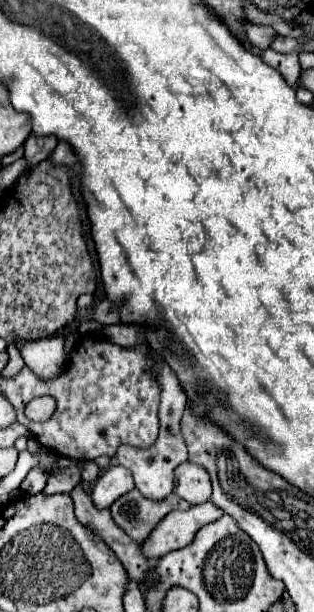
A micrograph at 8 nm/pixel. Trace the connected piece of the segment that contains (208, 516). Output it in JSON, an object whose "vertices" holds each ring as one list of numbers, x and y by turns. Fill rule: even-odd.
{"vertices":[[205,501,187,511,171,511,157,525,157,529,153,529,151,537,143,543,141,551,147,559,159,559,169,551,187,547,203,525,213,523,221,515,225,515,225,511,217,509,213,501]]}

